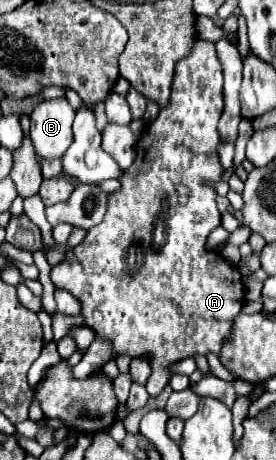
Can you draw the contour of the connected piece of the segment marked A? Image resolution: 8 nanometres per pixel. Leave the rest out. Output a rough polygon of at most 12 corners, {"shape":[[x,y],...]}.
{"shape":[[198,38],[50,272],[116,356],[218,354],[222,68]]}

